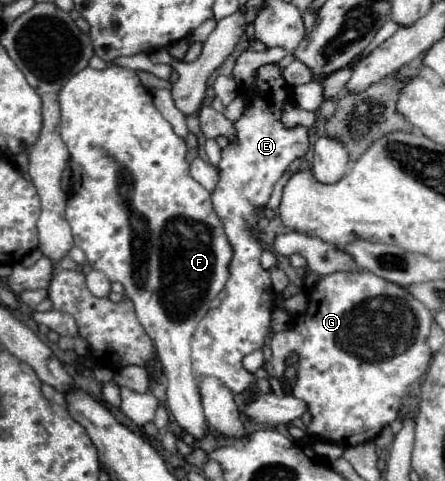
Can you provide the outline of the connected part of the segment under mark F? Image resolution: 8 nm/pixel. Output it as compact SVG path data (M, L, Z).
M111 64L105 70L93 70L93 68L87 66L85 70L77 72L73 78L69 78L69 82L61 88L59 106L61 106L61 138L67 144L69 154L71 154L71 168L75 172L73 178L79 178L77 184L73 186L73 192L71 192L69 200L67 200L67 212L65 212L65 218L71 224L71 230L73 230L75 246L85 252L87 262L91 264L91 268L105 272L111 282L121 282L125 286L125 296L133 302L137 320L141 322L141 326L145 328L145 332L153 340L153 344L157 348L157 356L159 356L159 360L163 364L163 372L165 372L165 378L167 378L167 408L169 408L169 412L175 416L177 424L185 432L189 432L193 438L203 438L205 430L207 430L207 422L205 422L201 400L199 400L197 378L195 378L195 372L193 372L193 366L191 366L191 338L193 338L193 332L195 332L199 320L207 314L209 302L225 288L225 284L229 280L229 264L231 264L231 258L233 258L233 248L231 248L231 244L229 244L229 240L225 236L225 228L221 226L221 218L217 218L217 212L213 210L211 194L191 178L189 164L185 160L187 144L179 136L175 136L175 132L171 130L171 124L155 108L153 96L141 86L135 70L117 66L117 64Z

